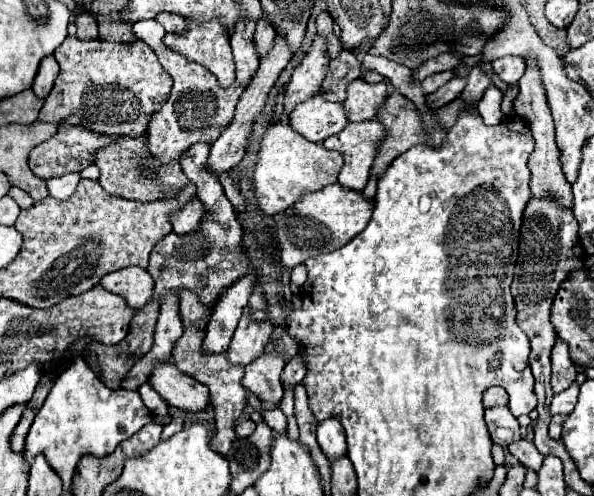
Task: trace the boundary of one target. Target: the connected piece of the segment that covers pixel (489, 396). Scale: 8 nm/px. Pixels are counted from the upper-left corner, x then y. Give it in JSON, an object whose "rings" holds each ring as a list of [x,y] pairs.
{"rings":[[[490,386],[484,390],[484,406],[496,406],[496,404],[508,404],[508,394],[500,386]]]}

